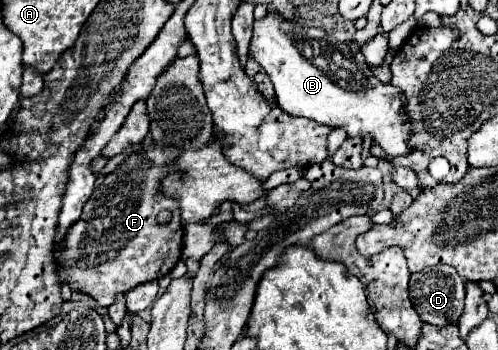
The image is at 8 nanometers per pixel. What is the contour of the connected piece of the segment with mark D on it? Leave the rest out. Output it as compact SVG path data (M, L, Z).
M435 265L427 267L419 273L411 275L409 281L409 293L411 293L411 303L419 317L425 323L431 325L445 325L449 321L457 321L461 311L463 311L463 295L465 295L465 281L457 275L457 271L449 265Z

